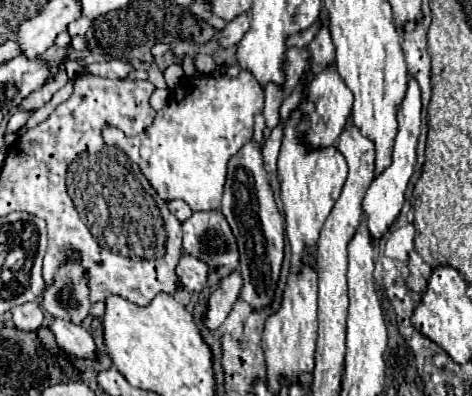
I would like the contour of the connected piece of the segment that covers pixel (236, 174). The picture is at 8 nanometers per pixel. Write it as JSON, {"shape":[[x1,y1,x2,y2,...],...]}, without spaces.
{"shape":[[254,140,242,146,242,150,228,162,228,178,220,210,238,240,240,274,244,280,240,298,246,300,252,308,270,306,284,258,284,228,282,216,274,202,274,194,268,184,268,174,262,164,260,148]]}

